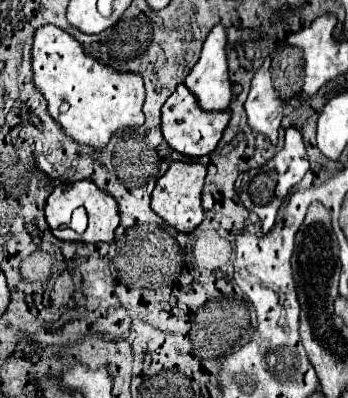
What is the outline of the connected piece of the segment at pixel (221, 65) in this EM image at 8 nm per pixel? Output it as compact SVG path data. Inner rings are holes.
M217 24L205 38L201 58L185 80L185 86L195 94L203 110L225 110L229 106L231 82L225 46L225 26Z

